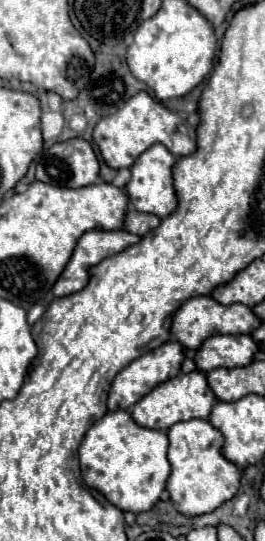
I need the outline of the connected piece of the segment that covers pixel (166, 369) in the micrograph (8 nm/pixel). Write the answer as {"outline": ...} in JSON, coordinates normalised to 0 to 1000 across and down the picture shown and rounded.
{"outline":[[[634,628],[626,636],[611,636],[589,647],[551,651],[543,658],[513,662],[491,677],[475,677],[423,706],[415,728],[408,728],[408,758],[491,758],[536,732],[551,732],[574,717],[589,717],[596,710],[626,706],[634,699],[657,699],[679,688],[694,665],[694,640],[672,628]]]}

